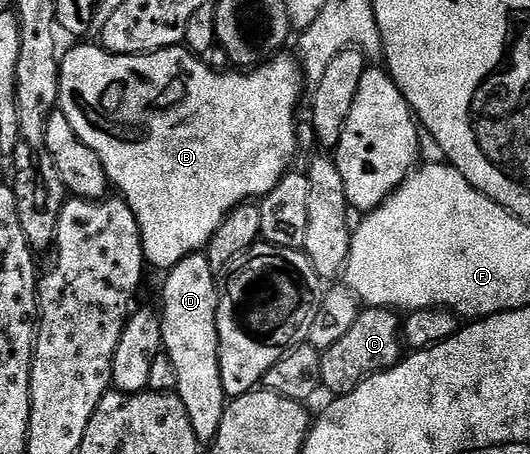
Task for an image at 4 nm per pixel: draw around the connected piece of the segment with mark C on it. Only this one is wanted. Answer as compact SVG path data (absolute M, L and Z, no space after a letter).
M365 308L358 315L354 327L334 343L334 347L320 354L320 383L332 395L354 391L361 381L373 377L383 369L391 369L402 359L402 321L391 309Z

